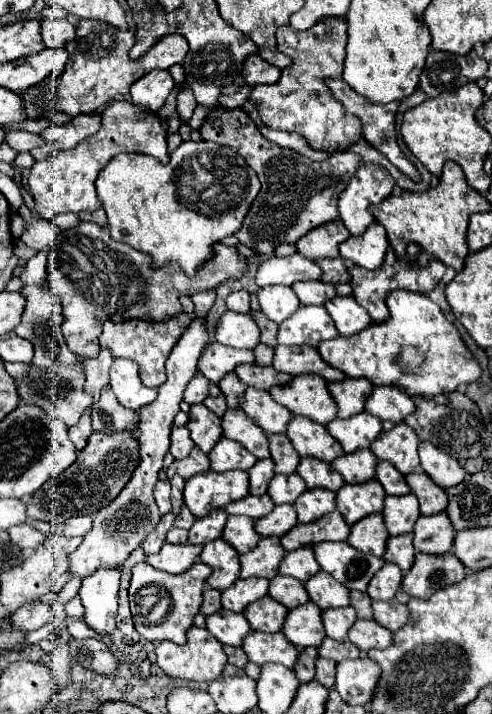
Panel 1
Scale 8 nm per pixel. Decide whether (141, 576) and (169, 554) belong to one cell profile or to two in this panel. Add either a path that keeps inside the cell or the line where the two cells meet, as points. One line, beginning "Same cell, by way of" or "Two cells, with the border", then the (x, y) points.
Two cells, with the border (146, 561), (156, 567), (156, 569), (160, 569), (160, 571), (182, 574), (184, 571), (191, 569), (192, 565), (195, 565), (199, 560)

